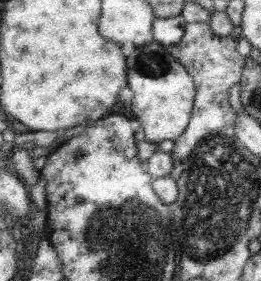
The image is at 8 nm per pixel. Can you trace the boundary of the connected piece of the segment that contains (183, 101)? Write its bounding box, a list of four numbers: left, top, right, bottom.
[128,41,198,144]

